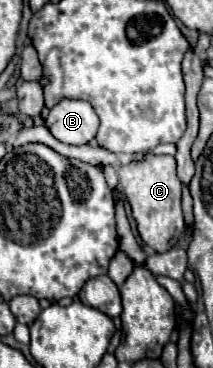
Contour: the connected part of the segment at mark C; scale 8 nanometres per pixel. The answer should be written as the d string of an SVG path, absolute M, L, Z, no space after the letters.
M146 154L142 160L132 160L118 166L122 192L132 208L132 214L138 224L138 232L142 242L154 252L168 252L174 244L174 236L182 236L184 216L182 216L182 184L176 176L174 156L156 156Z

